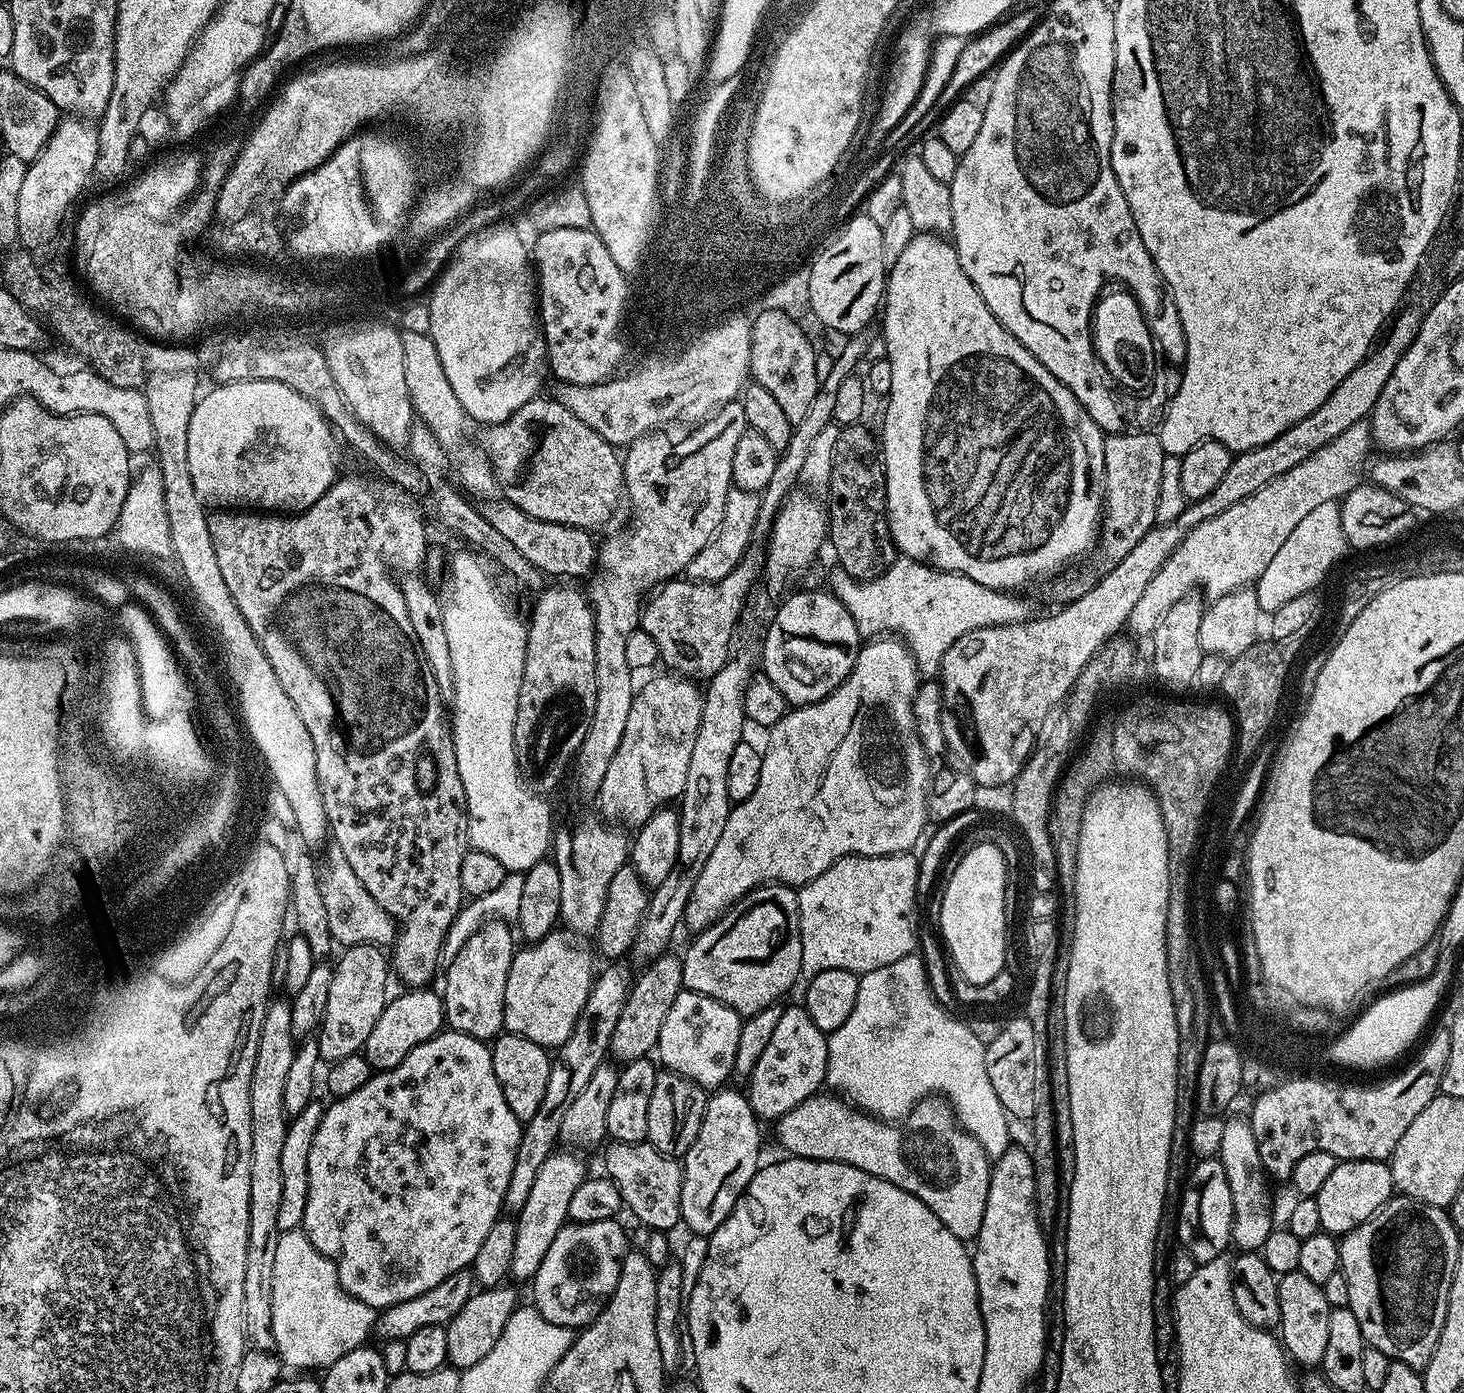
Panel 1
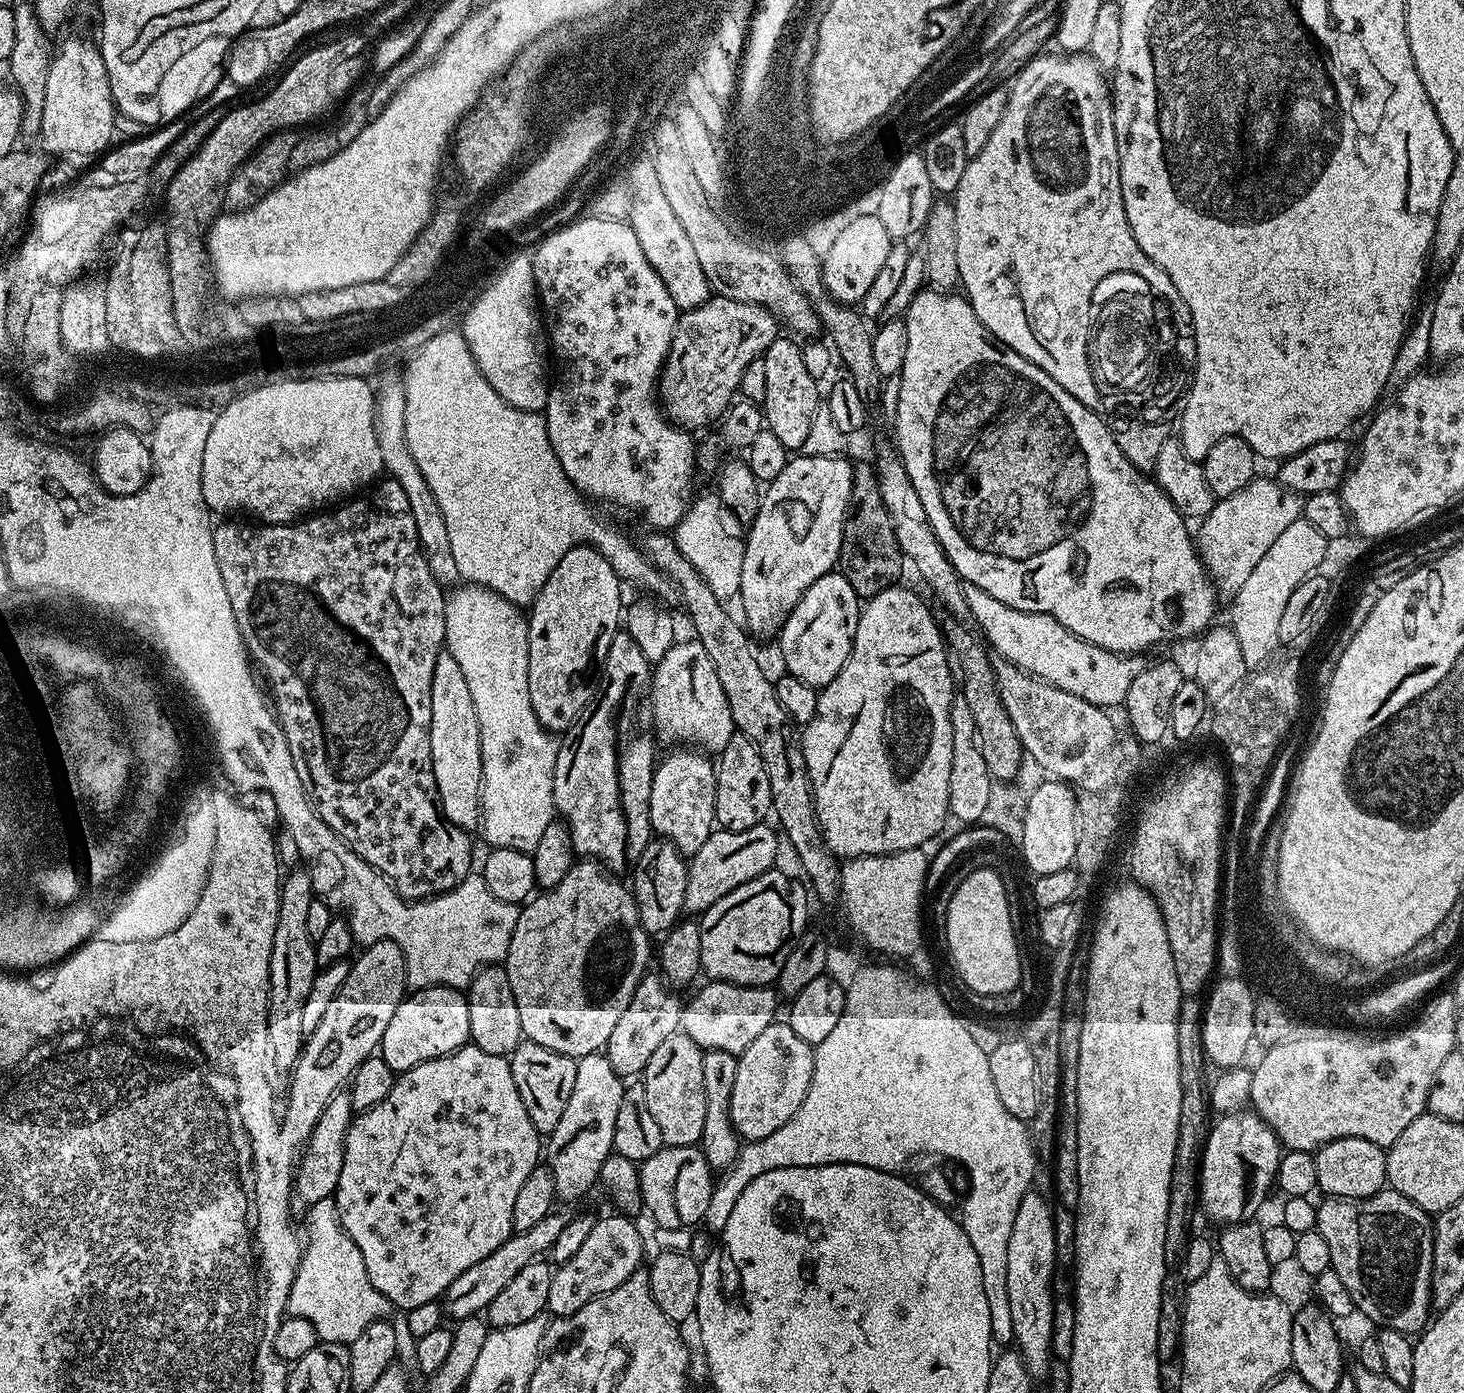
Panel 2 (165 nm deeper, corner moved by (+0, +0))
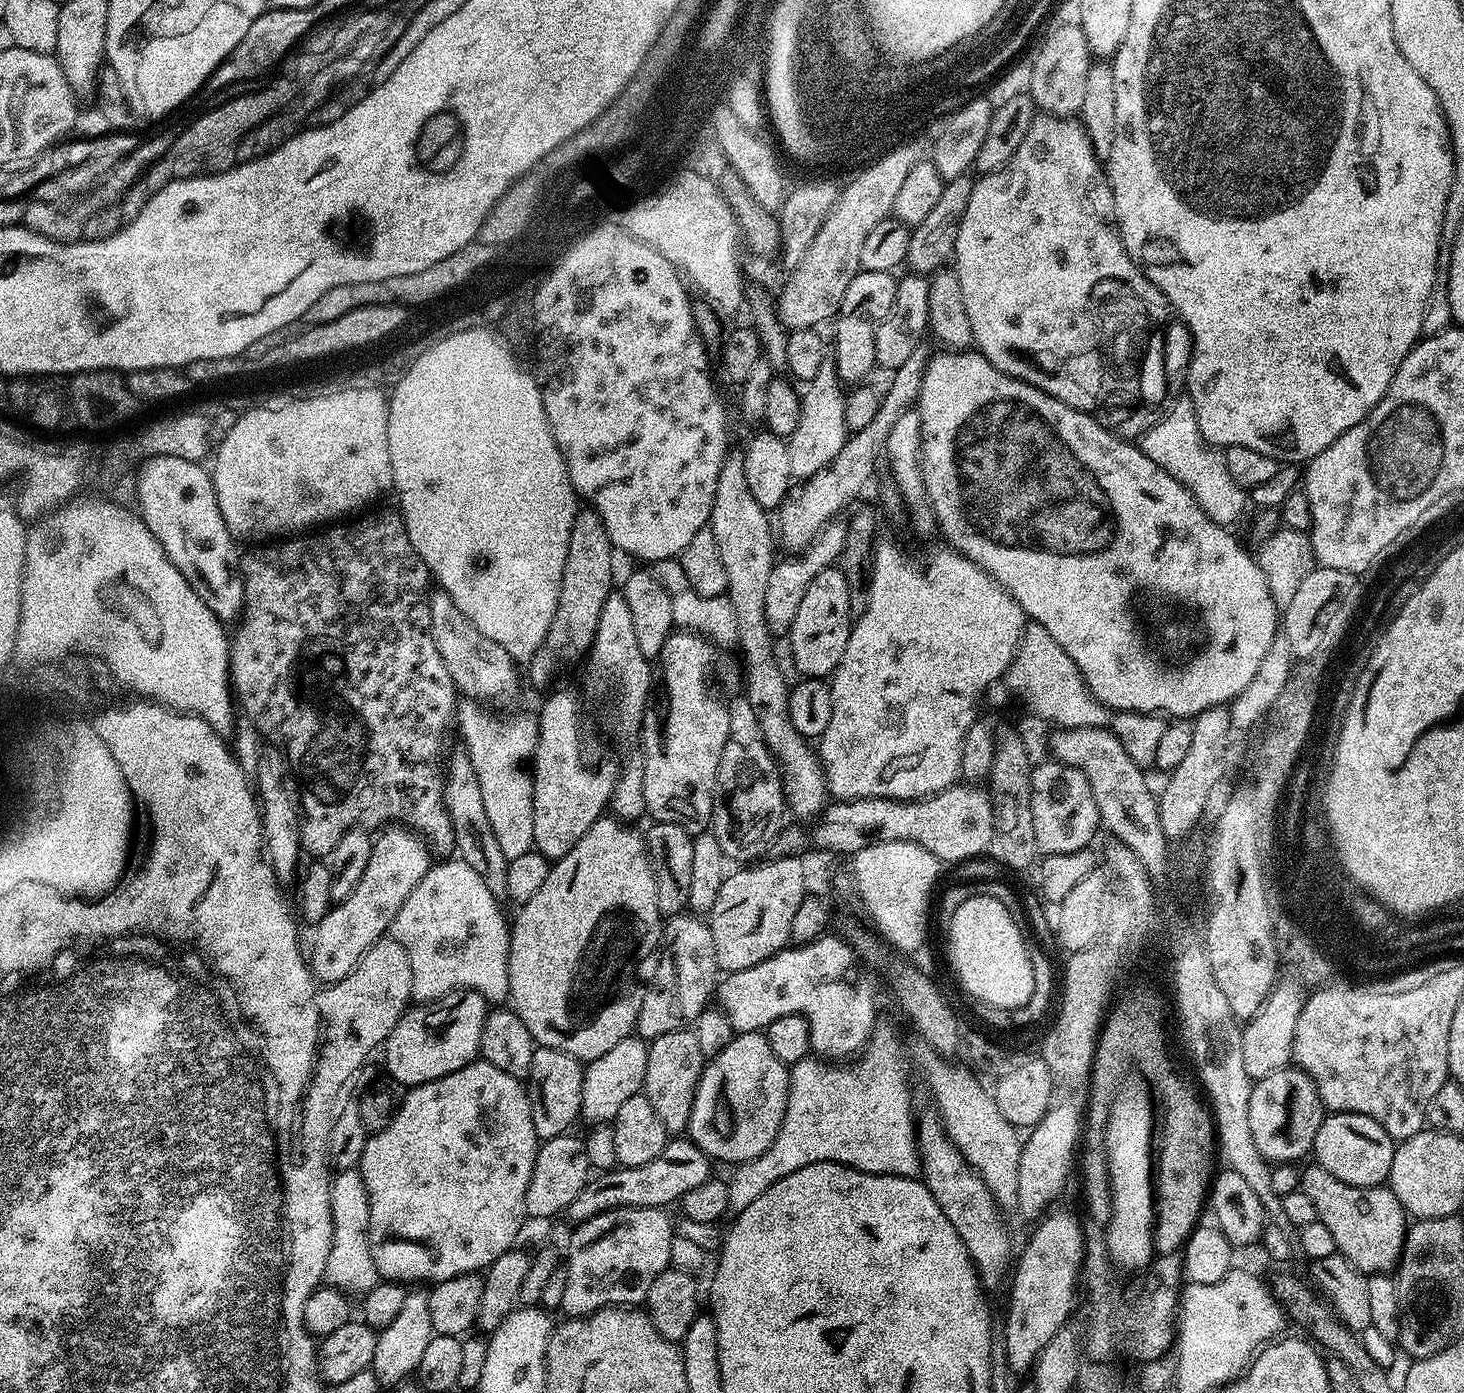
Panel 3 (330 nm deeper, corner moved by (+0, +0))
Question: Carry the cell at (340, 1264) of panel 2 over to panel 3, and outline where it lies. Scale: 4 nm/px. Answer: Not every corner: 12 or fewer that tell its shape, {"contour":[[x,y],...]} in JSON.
{"contour":[[359,1167],[331,1177],[326,1276],[363,1294],[381,1279]]}

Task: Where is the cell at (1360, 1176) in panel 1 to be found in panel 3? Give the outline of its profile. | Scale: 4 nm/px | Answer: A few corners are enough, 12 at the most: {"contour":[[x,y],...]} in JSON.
{"contour":[[1325,1115],[1311,1155],[1359,1188],[1387,1181],[1396,1144],[1374,1118]]}

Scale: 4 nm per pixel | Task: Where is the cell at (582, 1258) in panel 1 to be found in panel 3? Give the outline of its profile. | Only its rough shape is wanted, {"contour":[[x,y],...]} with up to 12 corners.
{"contour":[[663,1208],[579,1221],[565,1317],[640,1306],[671,1265]]}

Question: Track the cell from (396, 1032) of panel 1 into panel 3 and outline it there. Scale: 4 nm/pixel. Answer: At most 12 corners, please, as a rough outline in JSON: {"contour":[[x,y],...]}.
{"contour":[[471,990],[409,1007],[382,1048],[415,1086],[480,1056],[489,1001]]}

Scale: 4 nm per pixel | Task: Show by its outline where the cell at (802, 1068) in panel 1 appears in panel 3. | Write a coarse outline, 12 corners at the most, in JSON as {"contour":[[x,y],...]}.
{"contour":[[763,1031],[705,1063],[687,1139],[729,1166],[782,1126],[789,1065]]}

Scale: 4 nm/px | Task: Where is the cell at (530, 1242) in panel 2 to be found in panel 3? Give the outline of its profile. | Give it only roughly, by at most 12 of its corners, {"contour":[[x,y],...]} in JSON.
{"contour":[[672,1138],[642,1166],[601,1171],[570,1202],[572,1222],[615,1208],[663,1208],[713,1175]]}

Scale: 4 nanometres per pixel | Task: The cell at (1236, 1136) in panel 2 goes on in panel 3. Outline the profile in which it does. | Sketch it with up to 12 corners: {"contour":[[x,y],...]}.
{"contour":[[1301,1068],[1255,1081],[1249,1122],[1269,1162],[1312,1151],[1326,1109]]}

